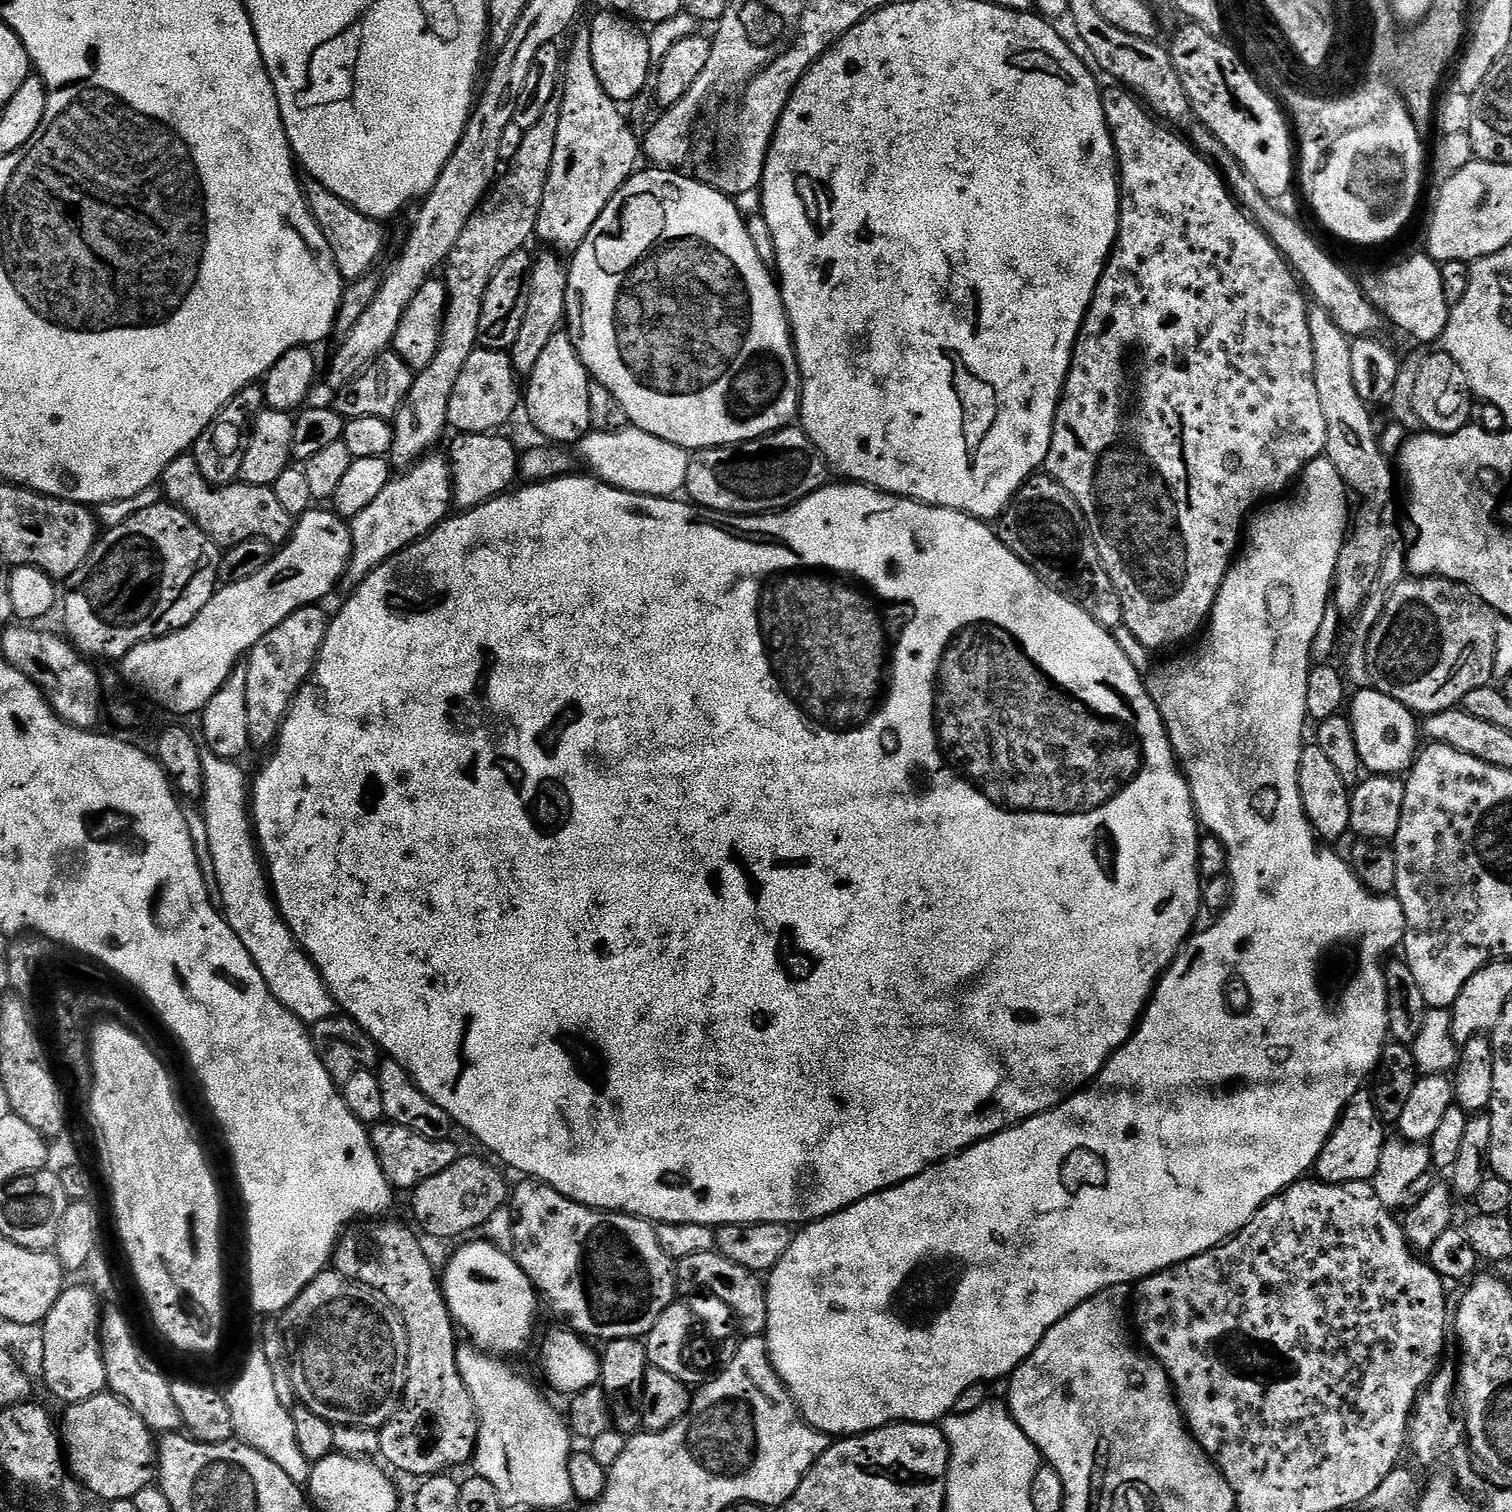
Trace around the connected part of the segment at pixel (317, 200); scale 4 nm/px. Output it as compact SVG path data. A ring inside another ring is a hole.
M308 178L303 181L302 187L314 222L318 222L318 230L322 230L322 238L330 242L330 250L334 254L340 275L348 282L365 279L384 252L385 225L342 202L342 198L326 190L322 182Z

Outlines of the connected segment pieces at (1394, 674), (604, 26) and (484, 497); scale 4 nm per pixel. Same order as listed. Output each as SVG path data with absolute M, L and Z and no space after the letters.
M1422 576L1403 579L1400 584L1394 586L1388 596L1388 601L1385 602L1385 609L1378 618L1378 622L1366 636L1364 653L1368 663L1368 680L1371 687L1377 688L1379 692L1394 698L1398 702L1402 702L1402 706L1406 706L1412 713L1423 714L1424 716L1432 716L1435 712L1463 705L1466 694L1470 694L1470 690L1486 688L1493 683L1494 626L1497 619L1498 613L1474 589L1468 588L1465 584L1459 584L1456 580L1445 580L1443 576Z
M615 10L600 12L590 21L592 30L592 49L594 50L594 70L598 70L598 82L602 82L602 90L610 94L610 98L617 102L632 100L644 87L649 87L650 77L654 72L654 61L650 58L650 46L647 35L628 17L620 15Z
M462 432L453 435L452 449L446 452L446 459L452 465L452 502L457 509L482 506L495 496L505 495L517 483L521 453L500 435L504 434Z

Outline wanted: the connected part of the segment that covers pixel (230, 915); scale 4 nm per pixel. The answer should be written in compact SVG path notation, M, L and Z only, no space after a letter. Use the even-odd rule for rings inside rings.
M211 754L205 755L202 762L204 836L208 839L208 856L212 859L210 876L225 920L234 934L242 938L242 946L250 950L250 958L254 958L254 966L258 966L262 978L266 978L270 994L274 994L274 998L278 998L278 1002L282 1002L282 1006L286 1006L286 1010L290 1010L304 1025L313 1026L337 1015L338 1005L328 993L322 974L280 916L266 865L256 843L250 815L250 780L244 777L240 766L237 761Z

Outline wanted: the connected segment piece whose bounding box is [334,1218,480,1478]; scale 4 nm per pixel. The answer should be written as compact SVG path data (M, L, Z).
M392 1218L373 1219L365 1223L368 1225L358 1229L353 1236L351 1234L341 1236L334 1253L334 1268L346 1278L356 1280L359 1284L365 1284L375 1292L379 1292L392 1305L392 1309L399 1314L406 1326L408 1377L404 1395L400 1398L400 1407L378 1429L379 1455L384 1456L383 1463L389 1469L397 1468L400 1472L409 1472L410 1475L416 1476L415 1478L423 1478L447 1473L455 1464L464 1464L467 1460L469 1463L475 1457L480 1429L480 1411L474 1406L474 1398L470 1398L470 1390L466 1390L462 1382L462 1374L458 1370L456 1361L458 1332L454 1327L448 1304L444 1300L444 1290L438 1279L437 1269L436 1272L432 1269L432 1260L420 1245L421 1237L415 1231L412 1233L406 1225L388 1219Z

